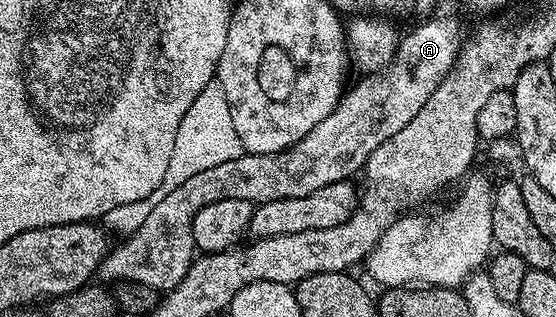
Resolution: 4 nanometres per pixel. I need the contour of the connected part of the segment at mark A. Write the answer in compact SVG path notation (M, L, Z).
M428 18L421 21L420 26L412 29L405 37L404 35L399 39L397 43L396 51L392 55L392 59L387 65L387 72L378 74L374 77L366 76L362 80L358 81L354 88L349 87L343 96L340 98L338 106L322 120L318 122L318 125L314 126L314 129L310 130L306 134L305 138L302 138L295 144L293 148L287 148L285 152L275 152L274 154L254 154L249 152L247 154L241 154L238 158L230 158L230 162L221 162L220 165L212 167L210 170L201 170L199 174L193 174L192 177L186 178L186 182L182 182L182 186L178 186L178 190L170 190L170 194L166 194L166 198L162 198L162 202L158 202L158 206L154 206L154 210L150 210L150 215L142 221L142 226L138 226L138 230L134 230L126 237L123 237L119 241L120 246L118 248L113 247L109 251L108 255L100 261L100 266L96 270L95 279L100 282L108 282L104 280L112 280L111 282L127 282L129 284L141 284L142 286L150 286L157 292L157 294L163 294L166 292L172 292L178 286L178 282L182 282L182 278L186 278L186 270L190 270L193 260L198 255L198 249L194 242L194 214L198 214L198 210L202 210L202 206L210 206L210 202L222 202L226 198L242 198L246 202L250 202L253 206L258 204L265 204L266 202L278 202L282 198L303 198L304 195L312 194L316 190L320 190L322 186L333 185L336 181L342 181L351 179L363 169L366 161L369 160L370 154L386 142L387 138L392 138L395 134L398 134L413 120L414 116L418 114L419 110L426 104L428 98L433 94L442 82L442 78L451 70L454 62L457 60L463 44L466 39L466 31L464 32L463 24L456 18Z

